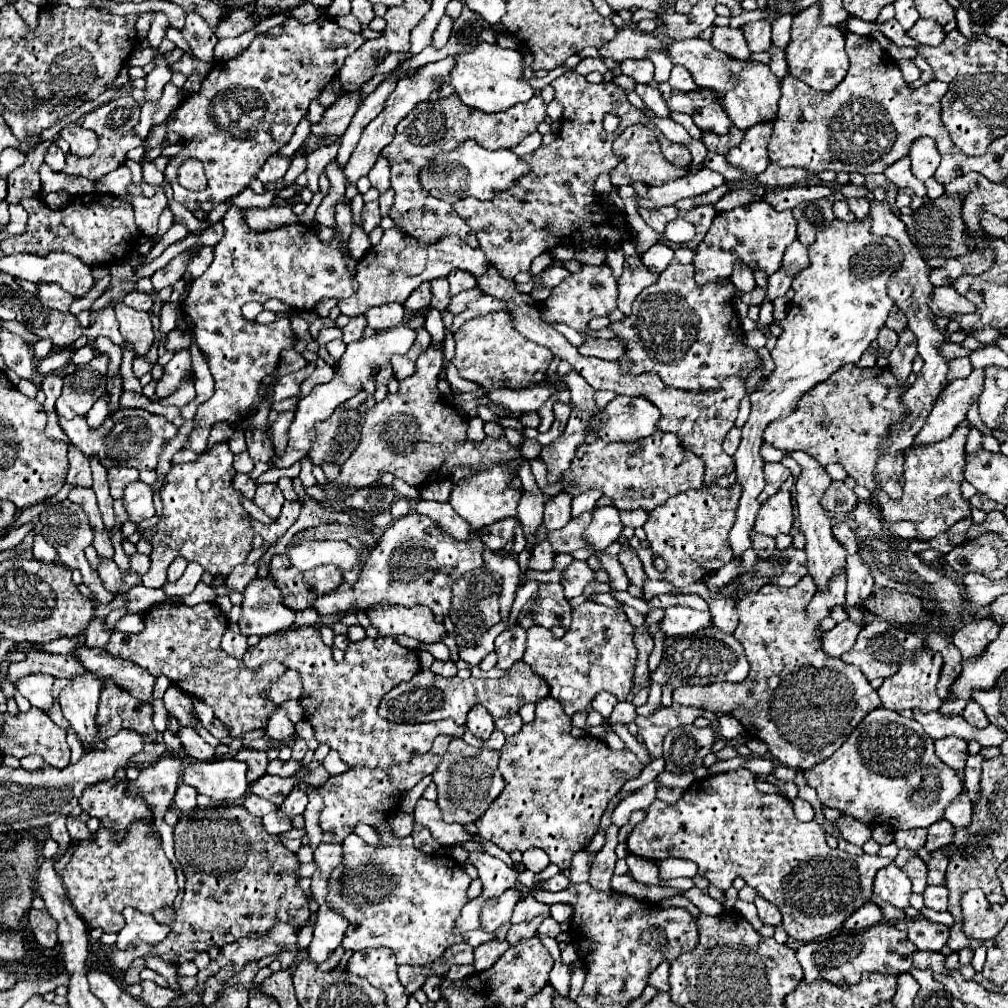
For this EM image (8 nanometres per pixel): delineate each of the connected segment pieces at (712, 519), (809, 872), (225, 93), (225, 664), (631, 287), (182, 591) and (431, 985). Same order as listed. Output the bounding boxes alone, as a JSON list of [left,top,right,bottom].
[[643,483,741,587],[627,767,893,943],[145,19,365,213],[107,603,287,737],[617,255,657,315],[165,563,203,597],[423,975,443,1001]]

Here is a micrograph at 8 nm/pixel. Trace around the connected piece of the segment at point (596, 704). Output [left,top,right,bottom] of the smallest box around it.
[591,691,617,717]

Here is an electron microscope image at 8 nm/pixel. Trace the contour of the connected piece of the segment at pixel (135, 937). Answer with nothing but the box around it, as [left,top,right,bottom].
[117,907,169,951]

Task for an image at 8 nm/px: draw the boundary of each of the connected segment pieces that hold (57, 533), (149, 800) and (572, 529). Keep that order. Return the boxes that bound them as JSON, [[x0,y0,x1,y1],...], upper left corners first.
[[39,501,113,607],[127,753,187,869],[547,513,591,553]]

